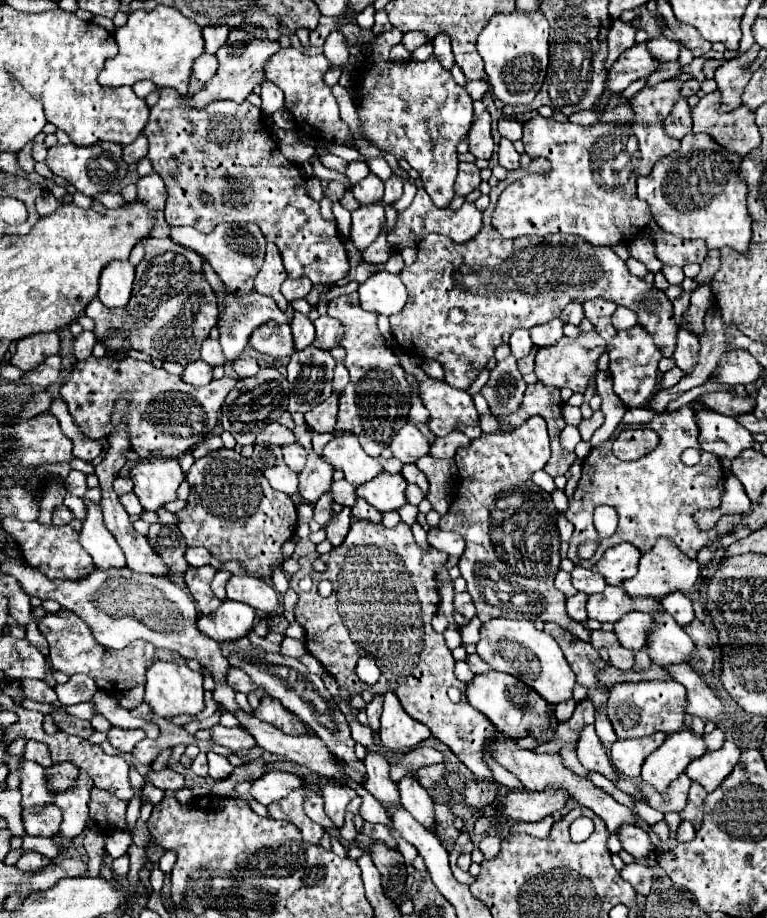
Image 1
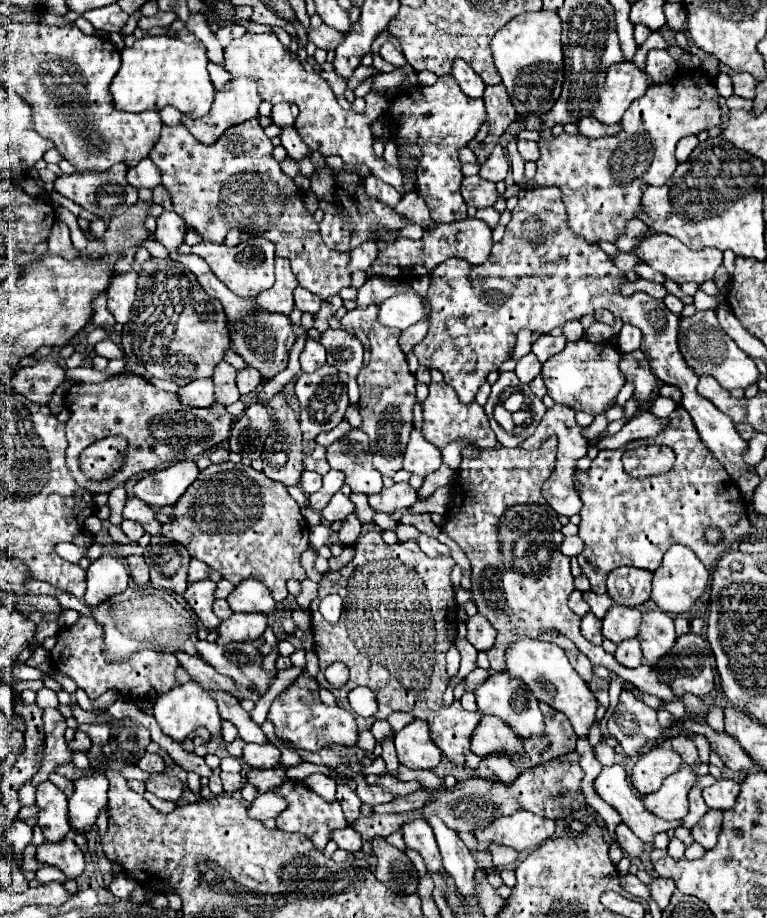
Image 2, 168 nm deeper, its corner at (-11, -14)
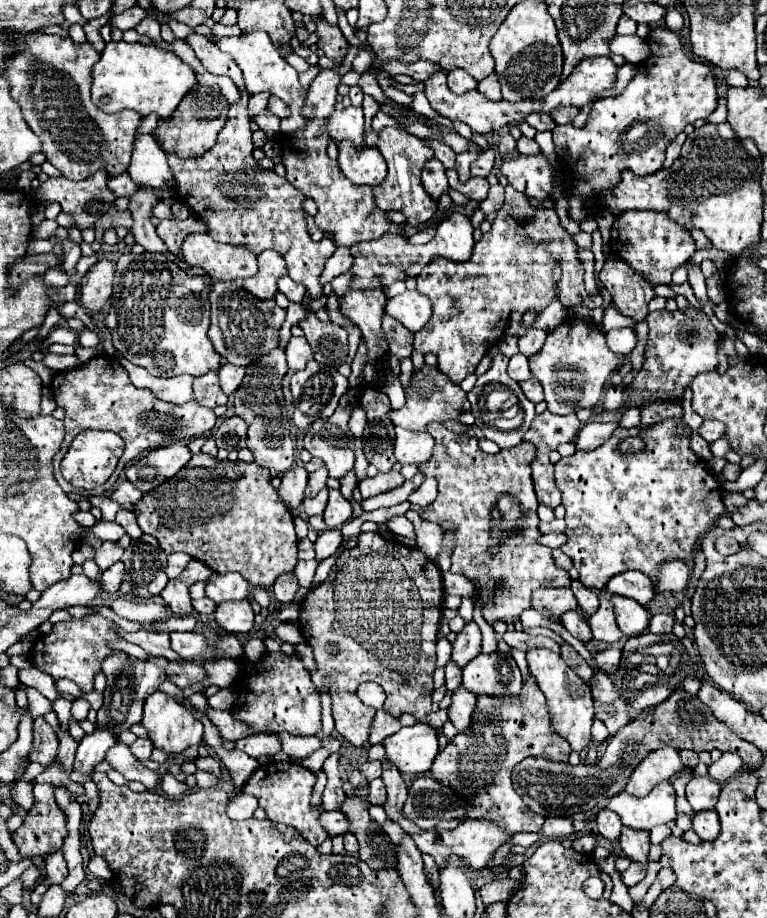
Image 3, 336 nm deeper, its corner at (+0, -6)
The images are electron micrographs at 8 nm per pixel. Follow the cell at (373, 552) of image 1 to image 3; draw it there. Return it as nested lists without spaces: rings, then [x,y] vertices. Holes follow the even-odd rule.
[[[363,532],[363,534],[359,534],[359,544],[357,544],[355,548],[351,548],[351,550],[345,550],[345,552],[337,558],[335,566],[333,566],[331,572],[329,572],[329,578],[327,578],[325,582],[321,582],[319,586],[315,586],[315,588],[305,596],[305,600],[303,600],[299,606],[301,606],[301,610],[299,610],[299,612],[301,612],[301,614],[299,614],[299,626],[301,626],[303,638],[305,638],[307,644],[313,648],[313,654],[315,654],[315,660],[317,660],[317,672],[311,674],[311,680],[313,680],[313,684],[317,686],[317,690],[321,690],[323,684],[325,684],[325,676],[331,676],[331,678],[333,678],[333,682],[331,682],[331,686],[329,686],[329,694],[331,694],[331,698],[333,698],[335,730],[337,730],[347,742],[351,742],[353,746],[363,746],[365,740],[369,738],[371,724],[373,724],[373,718],[375,718],[375,710],[369,708],[369,706],[365,706],[365,704],[357,698],[357,686],[359,686],[361,682],[377,682],[379,686],[383,686],[383,690],[385,690],[385,694],[387,694],[387,700],[385,700],[385,704],[383,704],[383,710],[389,712],[389,714],[395,716],[395,718],[399,718],[401,714],[409,712],[409,714],[413,714],[419,722],[427,722],[427,724],[433,726],[433,728],[441,728],[441,726],[447,722],[447,718],[449,718],[449,716],[447,716],[447,710],[437,710],[437,712],[431,710],[433,670],[435,670],[435,646],[437,646],[435,634],[437,634],[437,628],[439,628],[439,616],[441,616],[441,612],[443,612],[443,580],[441,580],[441,570],[437,568],[437,564],[435,564],[433,560],[429,560],[419,548],[409,548],[409,546],[405,546],[405,544],[401,544],[399,540],[393,540],[393,538],[381,538],[381,534],[377,534],[377,532]],[[329,642],[335,642],[335,644],[339,646],[341,652],[339,652],[337,656],[333,656],[333,654],[329,654],[329,652],[325,650],[325,646],[327,646]]]

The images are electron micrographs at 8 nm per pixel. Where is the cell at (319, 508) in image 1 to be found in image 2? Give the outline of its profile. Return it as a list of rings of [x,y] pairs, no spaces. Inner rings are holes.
[[[320,524],[320,526],[312,528],[312,530],[310,530],[310,546],[312,546],[314,550],[320,550],[320,548],[330,540],[330,534],[332,534],[330,524]]]

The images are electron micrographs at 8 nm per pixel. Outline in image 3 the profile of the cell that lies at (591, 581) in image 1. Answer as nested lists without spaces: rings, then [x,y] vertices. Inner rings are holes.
[[[573,580],[573,582],[571,582],[571,590],[573,590],[573,596],[577,598],[577,602],[579,602],[583,614],[585,614],[585,616],[595,614],[597,606],[599,606],[599,598],[597,598],[597,594],[595,594],[593,590],[585,588],[579,580]]]

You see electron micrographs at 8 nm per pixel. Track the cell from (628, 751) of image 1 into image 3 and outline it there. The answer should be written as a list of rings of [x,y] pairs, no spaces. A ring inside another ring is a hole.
[[[669,746],[661,748],[661,750],[655,750],[631,774],[625,790],[633,796],[639,796],[639,798],[647,796],[657,784],[673,778],[675,774],[679,774],[683,770],[685,770],[685,764],[681,762],[677,750],[673,750]]]

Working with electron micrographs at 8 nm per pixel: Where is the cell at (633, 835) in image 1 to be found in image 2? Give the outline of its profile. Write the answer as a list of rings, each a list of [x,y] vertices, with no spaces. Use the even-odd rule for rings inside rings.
[[[620,824],[616,828],[616,840],[620,842],[624,854],[630,858],[640,858],[646,852],[646,844],[626,824]]]

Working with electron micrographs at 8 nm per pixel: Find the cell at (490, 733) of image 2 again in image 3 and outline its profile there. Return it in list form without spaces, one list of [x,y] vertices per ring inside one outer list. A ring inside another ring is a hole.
[[[459,686],[453,696],[451,696],[451,706],[447,708],[449,710],[449,720],[453,722],[453,726],[457,728],[457,732],[465,730],[465,726],[469,726],[469,716],[473,712],[473,706],[475,706],[475,694],[465,690],[463,686]]]

